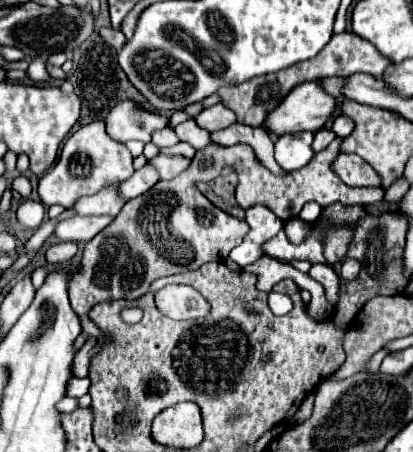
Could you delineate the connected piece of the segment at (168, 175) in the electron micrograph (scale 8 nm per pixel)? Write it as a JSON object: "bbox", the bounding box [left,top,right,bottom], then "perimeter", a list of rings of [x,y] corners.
{"bbox":[150,155,190,179],"perimeter":[[[158,155],[154,159],[150,159],[150,165],[156,167],[156,171],[160,173],[160,179],[174,179],[176,175],[180,175],[182,171],[188,169],[190,159],[186,157],[170,157],[170,155]]]}

